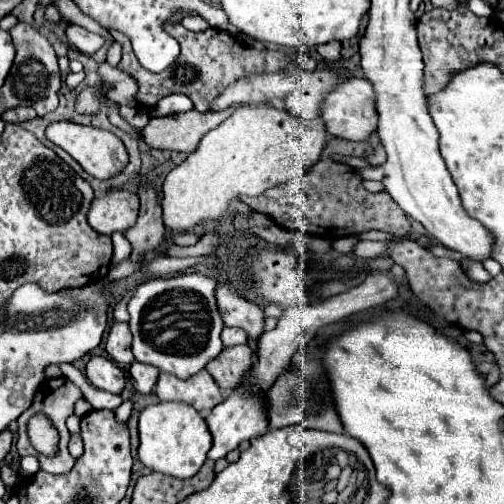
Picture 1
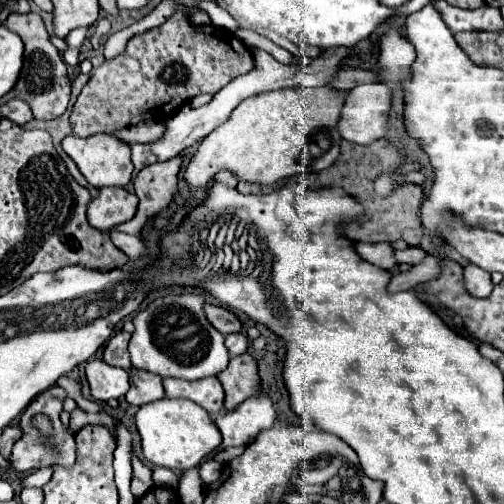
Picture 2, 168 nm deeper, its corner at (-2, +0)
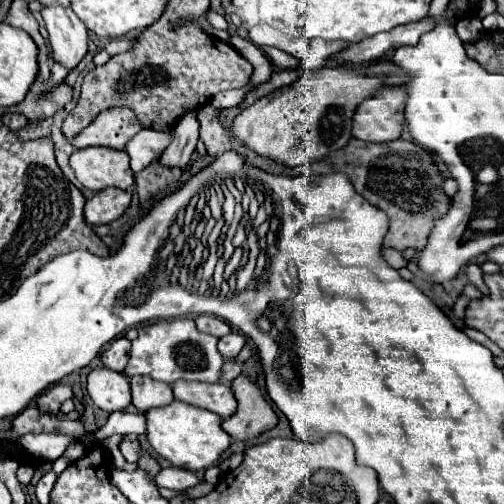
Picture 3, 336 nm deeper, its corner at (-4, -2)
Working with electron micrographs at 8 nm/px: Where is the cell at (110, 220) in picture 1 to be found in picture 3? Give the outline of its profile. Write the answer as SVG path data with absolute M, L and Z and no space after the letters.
M108 187L98 191L84 205L84 219L90 225L104 225L118 219L130 205L132 193L116 187Z

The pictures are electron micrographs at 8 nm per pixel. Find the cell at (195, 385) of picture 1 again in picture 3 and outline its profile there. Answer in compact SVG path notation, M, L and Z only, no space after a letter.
M176 381L174 383L174 397L178 401L204 407L212 413L218 413L222 419L228 419L238 403L234 391L226 383L200 383L200 381Z

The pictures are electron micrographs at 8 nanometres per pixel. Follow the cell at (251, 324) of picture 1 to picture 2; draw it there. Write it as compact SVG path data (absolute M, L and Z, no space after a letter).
M206 303L206 317L210 319L210 323L212 323L222 335L242 331L242 321L240 321L232 311L228 311L226 307Z

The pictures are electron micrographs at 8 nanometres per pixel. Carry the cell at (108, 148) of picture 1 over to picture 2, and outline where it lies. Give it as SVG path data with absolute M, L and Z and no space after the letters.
M96 133L90 137L76 137L76 135L68 135L62 141L62 149L72 157L72 161L78 165L80 173L88 179L90 185L94 187L106 187L106 185L114 185L114 187L126 187L132 179L132 163L130 163L130 147L128 143L120 141L114 135L106 135L106 133Z

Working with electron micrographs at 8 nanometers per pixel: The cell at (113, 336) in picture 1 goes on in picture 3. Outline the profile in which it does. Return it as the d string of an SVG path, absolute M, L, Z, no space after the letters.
M118 337L112 341L112 345L102 353L102 363L104 367L112 371L124 371L126 361L128 361L128 351L130 351L130 341L126 337Z

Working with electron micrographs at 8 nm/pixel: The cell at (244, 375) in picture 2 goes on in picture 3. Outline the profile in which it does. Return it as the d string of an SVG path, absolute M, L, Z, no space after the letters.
M236 377L232 381L234 395L238 399L238 409L232 417L224 419L222 429L238 441L250 441L276 427L278 417L272 411L270 403L262 397L258 385L248 377Z

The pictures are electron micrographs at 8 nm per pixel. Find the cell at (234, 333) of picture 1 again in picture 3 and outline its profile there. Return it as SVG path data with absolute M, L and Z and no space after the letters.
M232 331L232 333L228 333L226 337L222 337L222 339L218 341L218 351L222 353L224 359L234 359L234 357L242 351L244 343L246 343L246 339L244 339L240 333Z

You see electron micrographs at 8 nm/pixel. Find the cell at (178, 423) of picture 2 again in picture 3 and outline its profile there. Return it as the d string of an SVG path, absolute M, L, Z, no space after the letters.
M172 401L166 407L156 407L146 413L148 419L148 441L150 445L166 457L174 467L182 467L188 471L208 469L214 465L220 455L230 447L232 437L220 427L222 419L216 413L210 413L200 407L192 407L188 403Z

